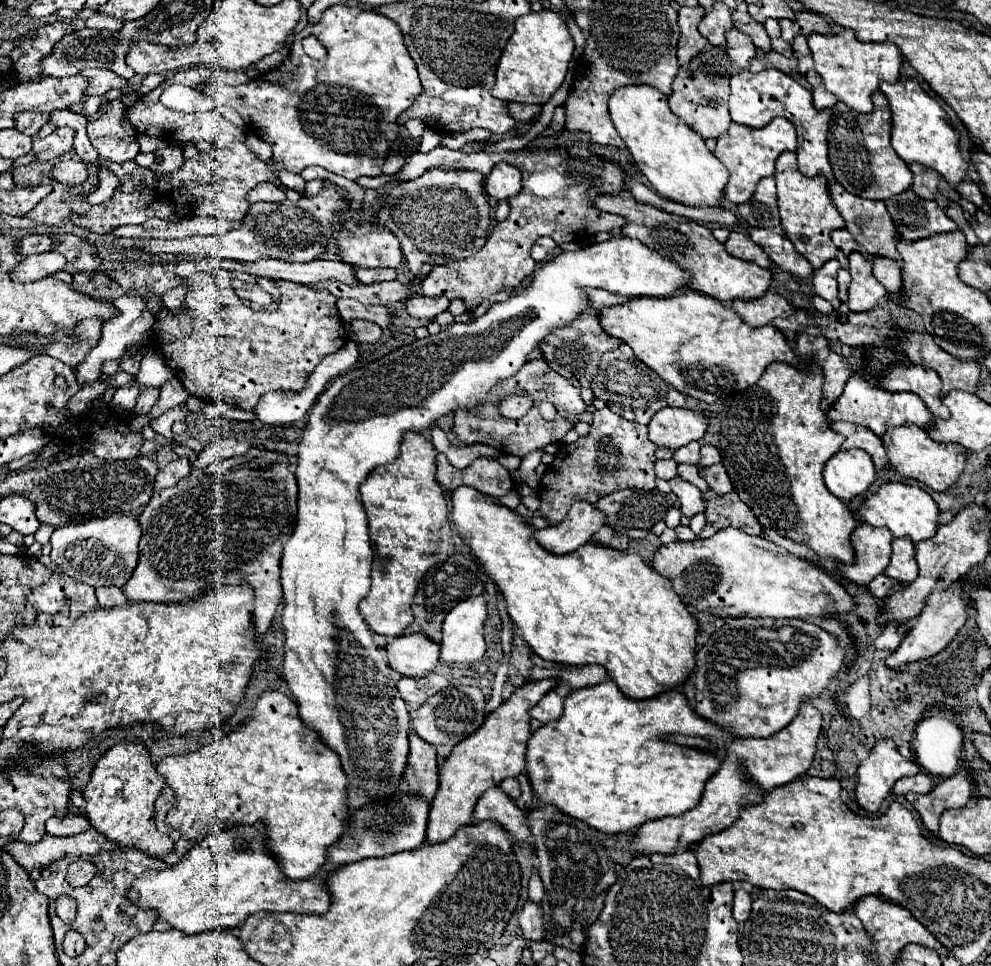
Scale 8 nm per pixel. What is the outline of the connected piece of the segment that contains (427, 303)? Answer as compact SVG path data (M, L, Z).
M413 294L409 296L409 302L407 302L407 312L415 318L425 318L425 320L431 320L435 318L437 314L445 312L449 306L449 300L447 298L427 298L427 296L419 296L419 294Z

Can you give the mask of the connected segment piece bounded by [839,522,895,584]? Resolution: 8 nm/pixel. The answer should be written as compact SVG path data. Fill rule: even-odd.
M861 522L851 534L853 548L857 542L857 560L853 566L839 564L839 572L855 584L869 584L885 570L885 566L889 566L893 540L889 528L873 528L867 526L867 522Z

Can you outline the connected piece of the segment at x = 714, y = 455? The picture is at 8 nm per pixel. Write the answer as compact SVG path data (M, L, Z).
M705 444L705 446L701 446L701 460L699 460L699 468L703 468L703 466L711 466L711 464L717 464L717 462L721 462L721 456L719 456L719 450L715 448L715 446L711 446L711 444Z

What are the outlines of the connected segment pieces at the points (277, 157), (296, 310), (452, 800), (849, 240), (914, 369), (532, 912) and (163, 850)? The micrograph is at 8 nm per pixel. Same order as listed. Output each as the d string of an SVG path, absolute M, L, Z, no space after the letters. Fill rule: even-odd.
M331 6L321 16L317 26L305 26L291 46L289 58L273 72L261 74L247 84L225 90L221 104L235 108L245 124L273 148L275 164L299 174L307 166L321 166L337 176L357 180L359 176L381 176L381 166L387 160L391 146L397 140L397 118L423 92L413 58L409 56L399 26L387 16L371 10ZM315 34L327 48L327 60L305 56L301 40Z
M195 272L183 278L183 284L187 286L185 304L189 306L189 316L193 320L191 334L175 342L161 342L155 334L149 338L149 350L161 356L163 362L177 372L177 378L185 388L203 402L223 400L243 410L251 410L265 392L301 392L315 366L347 342L347 330L335 306L337 298L327 290L313 290L299 282L279 280L279 310L269 314L243 306L231 282L231 272Z
M557 678L547 680L531 680L523 686L519 686L509 700L501 702L501 706L485 716L485 722L481 728L459 742L449 758L439 768L439 790L431 802L429 812L429 842L445 842L449 840L461 826L471 824L473 820L473 808L479 800L479 796L491 788L497 786L507 776L517 776L525 770L525 752L527 752L527 740L531 738L529 728L529 710L553 688L557 686Z
M845 228L833 232L833 244L835 244L835 246L837 246L845 256L849 256L851 252L857 250L857 242L853 240L853 236L851 236Z
M899 364L893 370L887 370L885 374L887 374L887 378L883 380L883 388L885 390L897 392L897 394L899 392L913 392L913 394L917 394L925 402L925 406L929 408L929 412L935 418L943 418L943 420L949 418L949 410L941 402L941 380L937 378L937 374L933 370L925 370L925 368L915 366L915 364L911 364L911 366L909 364Z
M527 900L519 914L519 926L527 940L543 940L545 932L543 932L543 922L541 922L541 906Z
M123 740L109 748L91 770L89 782L83 790L89 822L95 830L99 830L121 846L139 848L151 856L163 858L165 854L173 852L173 838L169 834L161 834L155 826L153 802L163 788L165 782L157 776L157 770L151 762L151 754L145 744L141 740Z

